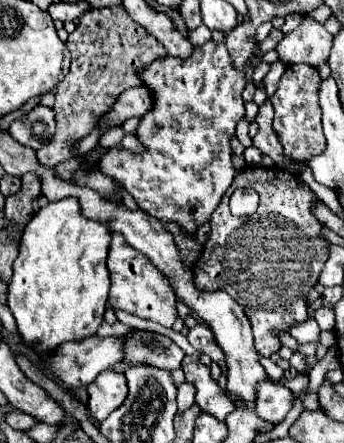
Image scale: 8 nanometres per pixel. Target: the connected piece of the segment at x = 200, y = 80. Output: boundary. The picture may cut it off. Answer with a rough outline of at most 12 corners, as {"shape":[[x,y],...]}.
{"shape":[[225,42],[137,76],[153,108],[97,166],[191,236],[235,176],[247,78]]}

